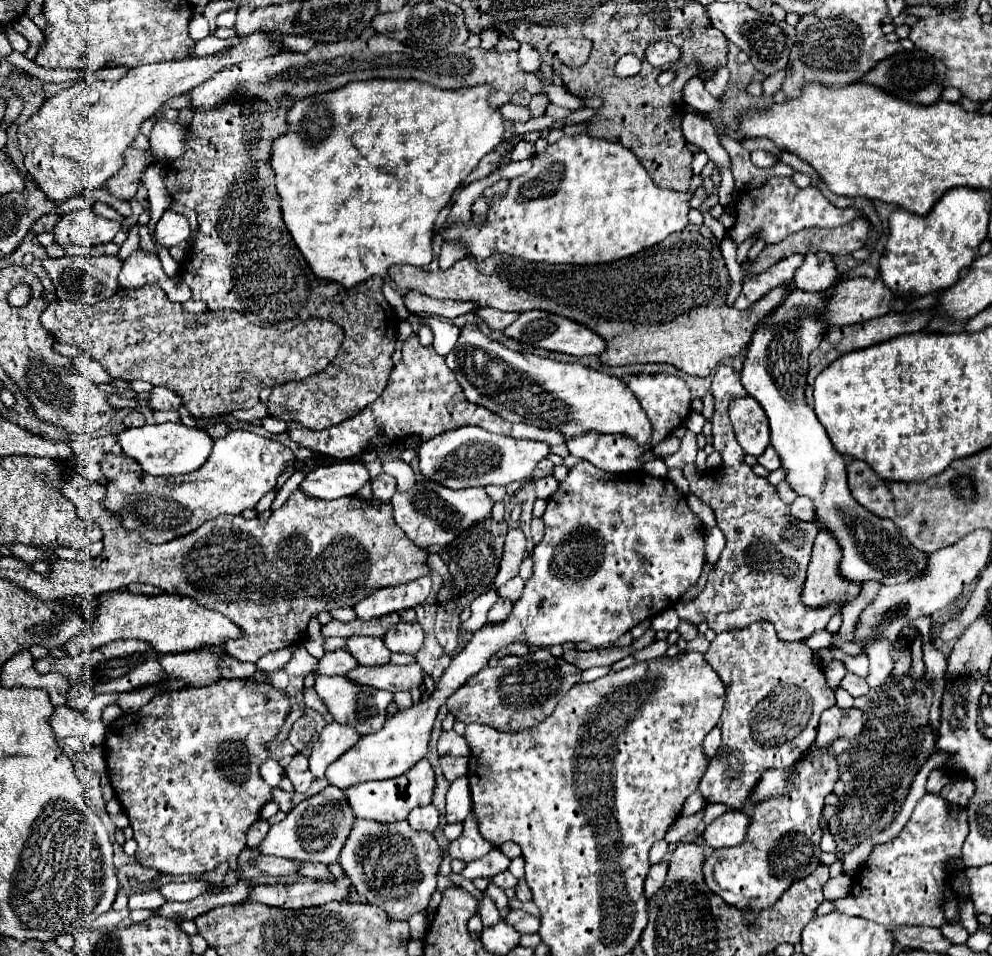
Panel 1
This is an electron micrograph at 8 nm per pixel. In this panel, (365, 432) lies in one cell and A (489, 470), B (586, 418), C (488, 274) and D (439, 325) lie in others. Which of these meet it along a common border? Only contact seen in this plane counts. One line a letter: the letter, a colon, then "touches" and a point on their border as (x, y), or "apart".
A: touches (465, 425)
B: touches (467, 397)
C: apart
D: touches (437, 352)

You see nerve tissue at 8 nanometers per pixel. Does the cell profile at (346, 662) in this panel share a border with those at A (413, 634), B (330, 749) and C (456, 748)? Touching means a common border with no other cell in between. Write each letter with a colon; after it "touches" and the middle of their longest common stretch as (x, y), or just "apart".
A: apart
B: apart
C: apart

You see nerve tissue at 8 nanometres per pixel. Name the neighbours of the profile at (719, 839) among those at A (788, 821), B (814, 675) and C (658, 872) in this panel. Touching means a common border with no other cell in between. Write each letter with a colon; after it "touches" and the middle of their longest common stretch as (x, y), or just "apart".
A: touches (743, 837)
B: touches (736, 810)
C: apart

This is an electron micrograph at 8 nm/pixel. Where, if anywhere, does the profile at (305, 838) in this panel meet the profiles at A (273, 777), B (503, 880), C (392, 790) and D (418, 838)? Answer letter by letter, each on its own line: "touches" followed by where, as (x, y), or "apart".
A: apart
B: apart
C: touches (347, 803)
D: touches (346, 838)

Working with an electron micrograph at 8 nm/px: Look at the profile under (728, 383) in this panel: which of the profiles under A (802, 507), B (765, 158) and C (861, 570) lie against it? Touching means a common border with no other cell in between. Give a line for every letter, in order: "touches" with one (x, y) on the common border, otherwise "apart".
A: touches (797, 518)
B: apart
C: touches (742, 385)

